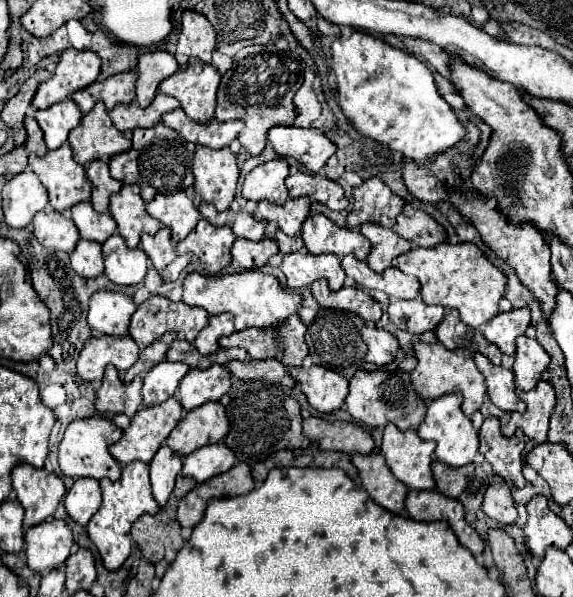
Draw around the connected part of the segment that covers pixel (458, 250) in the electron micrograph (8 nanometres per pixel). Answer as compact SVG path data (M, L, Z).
M440 243L430 249L410 249L396 259L398 269L420 281L420 295L427 305L458 309L468 327L480 327L498 313L498 301L504 295L508 277L488 261L476 243Z

